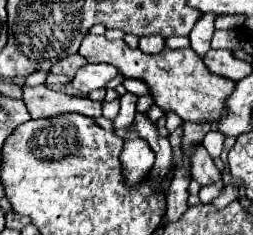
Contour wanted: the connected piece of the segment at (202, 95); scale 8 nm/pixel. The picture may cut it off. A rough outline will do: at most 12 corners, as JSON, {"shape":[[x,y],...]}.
{"shape":[[88,33],[78,53],[144,81],[182,121],[224,113],[234,81],[190,47],[146,55]]}

